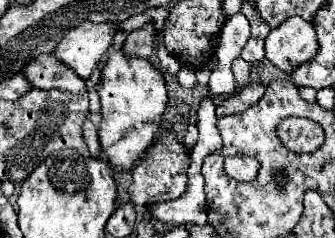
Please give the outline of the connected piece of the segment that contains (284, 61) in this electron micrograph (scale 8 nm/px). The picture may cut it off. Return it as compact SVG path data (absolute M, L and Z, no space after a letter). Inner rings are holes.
M290 17L270 31L266 37L266 59L280 71L290 73L296 65L316 55L318 41L314 25L302 17Z

